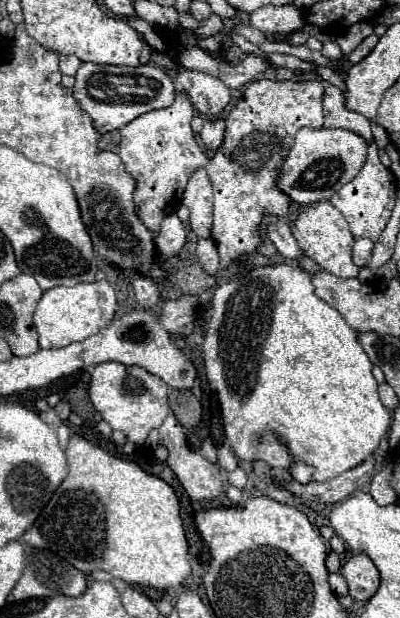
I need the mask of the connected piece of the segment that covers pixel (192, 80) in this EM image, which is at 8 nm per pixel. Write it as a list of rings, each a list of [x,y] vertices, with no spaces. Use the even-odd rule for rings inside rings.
[[[182,69],[176,79],[176,85],[190,97],[194,109],[204,117],[220,115],[232,99],[230,89],[220,79],[208,73]]]

